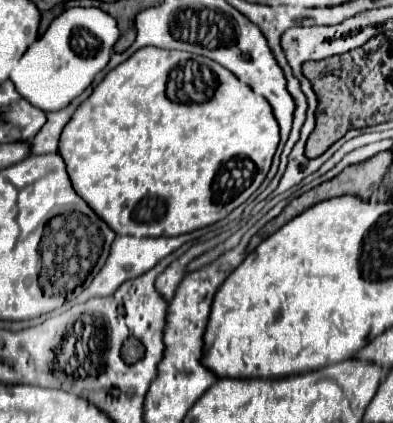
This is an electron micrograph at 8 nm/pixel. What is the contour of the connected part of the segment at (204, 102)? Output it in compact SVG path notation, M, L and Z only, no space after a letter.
M147 46L137 50L129 60L113 68L93 90L93 94L77 108L69 124L63 128L61 142L59 142L59 154L63 156L67 164L69 178L73 182L75 192L103 218L117 234L129 234L129 236L179 236L187 234L205 226L211 226L219 220L223 220L231 210L235 210L239 204L243 204L265 180L273 154L279 144L279 124L273 116L271 104L265 102L263 96L255 94L245 82L241 82L235 74L227 72L221 64L217 64L211 58L181 52L181 50L165 50Z

